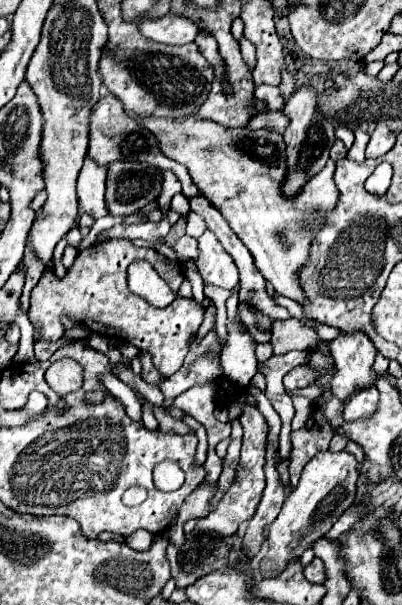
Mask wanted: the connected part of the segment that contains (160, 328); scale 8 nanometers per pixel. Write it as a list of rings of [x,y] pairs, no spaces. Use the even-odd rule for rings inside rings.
[[[105,240],[85,248],[77,254],[71,268],[67,268],[65,276],[59,278],[53,268],[47,268],[31,290],[31,306],[29,306],[29,320],[39,330],[39,340],[43,342],[57,342],[63,336],[61,318],[67,316],[73,322],[79,322],[101,336],[117,336],[141,352],[151,354],[153,366],[165,374],[173,376],[185,362],[189,352],[191,340],[203,320],[203,310],[193,298],[179,296],[179,286],[183,282],[181,266],[163,261],[163,256],[151,248],[137,248],[131,240]],[[135,260],[147,260],[159,276],[169,284],[175,292],[175,300],[167,308],[155,308],[145,298],[129,292],[127,288],[127,266]],[[169,268],[169,270],[166,270]],[[103,330],[103,332],[99,332]]]

